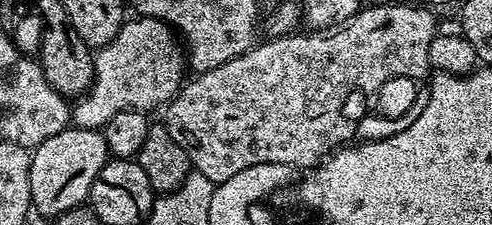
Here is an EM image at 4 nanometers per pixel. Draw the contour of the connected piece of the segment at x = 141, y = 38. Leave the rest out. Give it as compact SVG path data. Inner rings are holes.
M149 16L126 19L124 26L119 30L119 34L115 34L115 38L111 42L104 44L102 48L96 49L93 58L93 85L90 86L88 92L86 92L84 96L80 97L80 99L78 99L76 103L72 105L72 123L78 128L96 128L101 130L104 129L105 124L108 123L110 118L112 118L112 116L115 115L117 111L123 111L125 109L150 110L149 108L155 107L156 104L162 103L161 105L164 105L166 102L172 100L182 87L183 79L181 80L181 64L183 68L182 45L179 43L178 37L175 35L173 29L170 28L164 20L152 20L152 18Z

